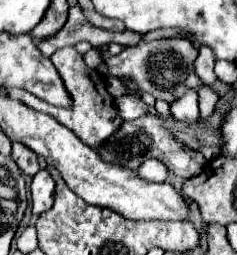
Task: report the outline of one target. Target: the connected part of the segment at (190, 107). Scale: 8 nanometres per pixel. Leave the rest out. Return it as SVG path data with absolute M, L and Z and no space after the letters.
M188 90L184 94L184 98L176 100L172 106L170 106L172 114L176 120L184 122L184 124L196 124L200 120L200 112L198 112L198 94Z

